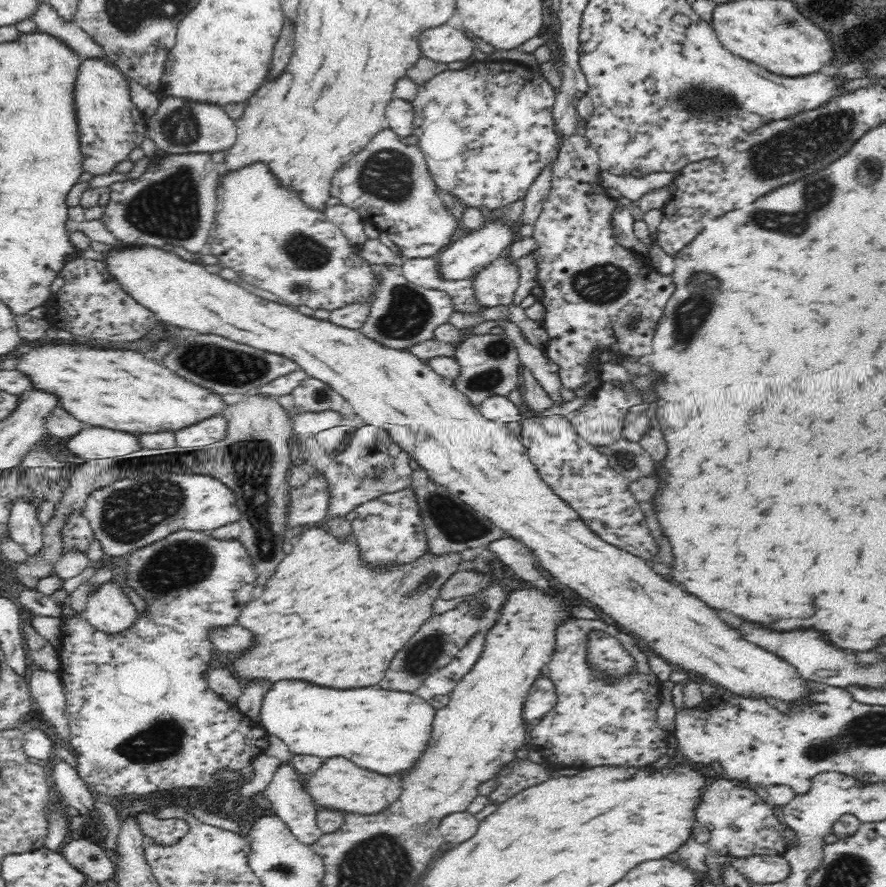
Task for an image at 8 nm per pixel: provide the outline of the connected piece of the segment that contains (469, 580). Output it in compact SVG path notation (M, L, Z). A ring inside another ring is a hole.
M474 570L456 571L439 590L439 598L450 600L458 596L476 594L492 582L492 577L486 573L480 573Z

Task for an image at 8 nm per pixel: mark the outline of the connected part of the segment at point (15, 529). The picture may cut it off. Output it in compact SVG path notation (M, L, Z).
M23 498L14 500L8 518L8 533L12 544L20 544L29 556L38 554L43 545L43 525L36 517L38 508L33 503Z

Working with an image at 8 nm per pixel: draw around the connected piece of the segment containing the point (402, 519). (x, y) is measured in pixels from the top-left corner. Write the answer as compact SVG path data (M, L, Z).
M412 487L367 500L359 504L355 511L358 512L358 517L351 521L352 534L360 548L360 558L370 568L382 568L388 564L410 564L429 552L424 521L420 517L418 499Z

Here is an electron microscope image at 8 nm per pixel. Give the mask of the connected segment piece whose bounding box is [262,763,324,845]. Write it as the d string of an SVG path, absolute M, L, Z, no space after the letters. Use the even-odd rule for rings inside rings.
M282 764L262 794L272 804L274 815L278 815L289 826L292 834L296 835L300 843L311 845L320 840L324 832L318 828L316 822L318 808L305 791L304 778L291 765Z

